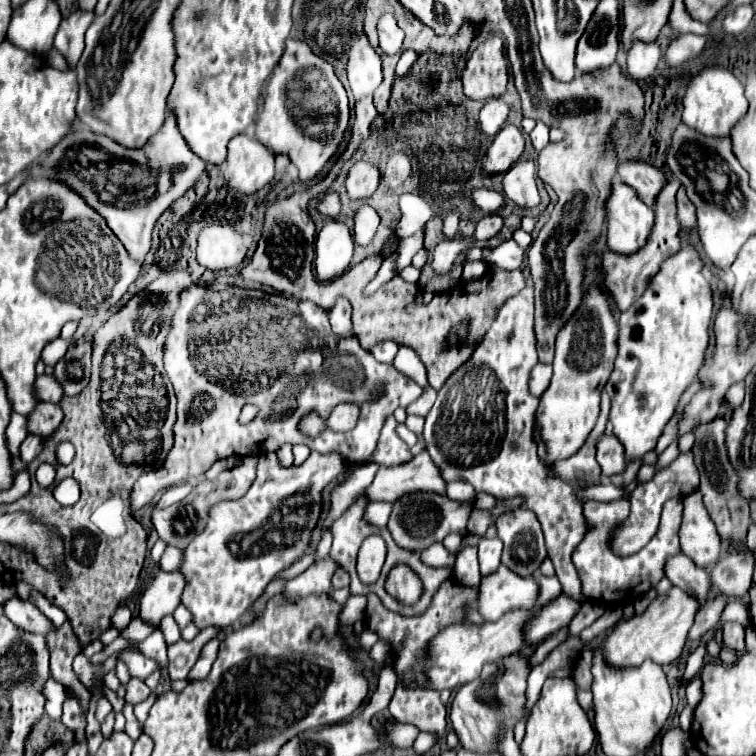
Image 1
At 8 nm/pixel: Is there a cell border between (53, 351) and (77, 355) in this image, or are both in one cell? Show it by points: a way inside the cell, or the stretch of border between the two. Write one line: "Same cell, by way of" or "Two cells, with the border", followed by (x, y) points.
Two cells, with the border (53, 369), (56, 367), (56, 364), (58, 364), (58, 362), (60, 362), (60, 360), (64, 358), (70, 344)

